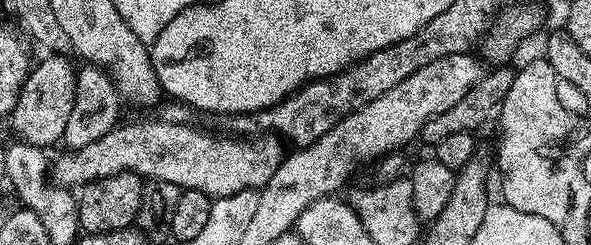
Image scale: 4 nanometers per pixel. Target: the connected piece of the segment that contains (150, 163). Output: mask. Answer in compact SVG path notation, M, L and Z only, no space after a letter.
M161 119L146 120L143 124L119 123L104 138L90 142L88 146L63 151L63 156L52 164L53 183L71 190L81 189L83 184L93 180L115 176L121 172L135 172L147 181L172 182L180 189L200 190L211 198L236 194L249 188L259 190L264 187L284 157L283 141L273 134L259 134L253 138L235 138L233 135L209 136L206 132L190 124L169 124Z

